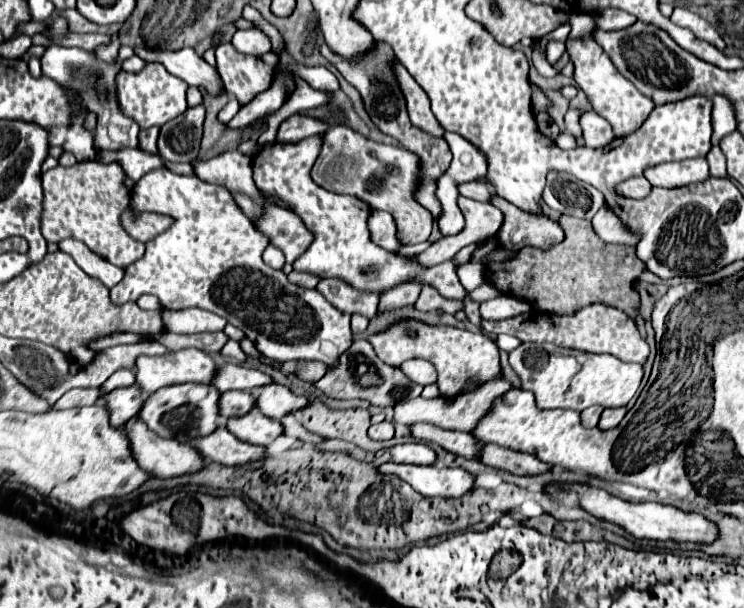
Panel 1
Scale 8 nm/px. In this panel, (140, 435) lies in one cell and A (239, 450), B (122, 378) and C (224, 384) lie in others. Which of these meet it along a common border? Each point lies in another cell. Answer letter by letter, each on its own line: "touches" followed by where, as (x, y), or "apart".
A: touches (196, 450)
B: apart
C: apart

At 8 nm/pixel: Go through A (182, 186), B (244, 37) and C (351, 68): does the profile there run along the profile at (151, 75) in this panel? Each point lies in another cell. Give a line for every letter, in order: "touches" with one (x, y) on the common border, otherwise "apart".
A: apart
B: apart
C: apart

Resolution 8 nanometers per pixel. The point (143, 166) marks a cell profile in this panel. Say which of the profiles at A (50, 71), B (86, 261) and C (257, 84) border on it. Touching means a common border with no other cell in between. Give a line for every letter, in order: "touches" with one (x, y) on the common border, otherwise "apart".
A: touches (117, 150)
B: apart
C: apart

